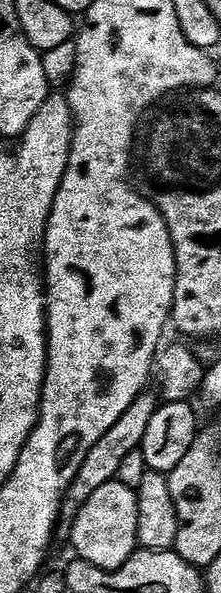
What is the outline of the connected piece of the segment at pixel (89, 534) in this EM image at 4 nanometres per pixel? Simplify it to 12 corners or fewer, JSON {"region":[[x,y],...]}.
{"region":[[104,480],[72,518],[75,557],[118,568],[137,549],[133,487]]}

